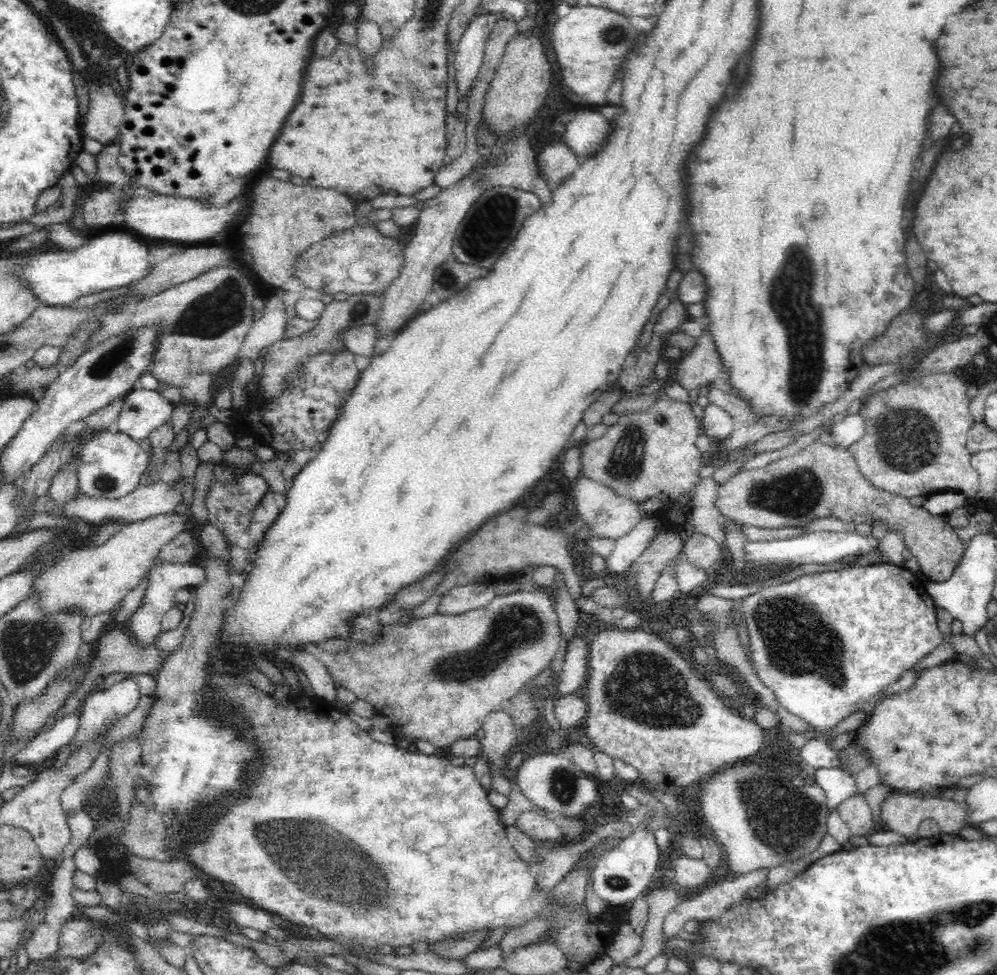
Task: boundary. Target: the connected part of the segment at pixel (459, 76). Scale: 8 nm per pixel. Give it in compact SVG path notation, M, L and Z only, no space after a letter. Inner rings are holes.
M484 12L473 16L464 31L455 50L453 68L455 68L455 83L458 98L464 102L471 96L471 87L478 76L478 70L483 63L485 42L496 26L497 16L491 12ZM468 94L466 98L462 98Z

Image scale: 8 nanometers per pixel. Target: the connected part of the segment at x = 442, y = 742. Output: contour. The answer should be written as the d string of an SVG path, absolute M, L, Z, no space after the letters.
M538 589L533 592L516 591L508 593L506 596L497 595L483 607L474 610L462 612L462 614L435 614L423 617L422 620L412 620L410 624L396 624L394 626L386 626L384 628L384 636L378 640L376 646L368 646L368 644L358 644L354 646L354 650L346 650L340 652L336 656L336 664L340 666L340 670L329 672L333 680L340 682L344 688L348 688L356 694L358 699L369 702L380 715L386 716L390 720L390 730L395 734L397 739L409 740L414 742L416 739L426 740L438 748L446 748L454 744L454 741L460 739L468 739L480 735L480 729L484 718L494 712L504 708L502 702L514 698L518 692L522 692L522 686L526 686L531 678L536 678L538 674L542 674L542 670L546 670L546 666L550 666L550 662L554 660L558 646L560 646L560 627L558 626L558 617L554 611L554 602L546 592Z

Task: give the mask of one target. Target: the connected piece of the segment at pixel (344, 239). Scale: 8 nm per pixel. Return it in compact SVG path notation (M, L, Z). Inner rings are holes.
M354 226L338 234L328 235L311 243L294 258L294 277L303 284L324 294L333 295L380 295L386 293L386 286L402 270L403 247L389 235L384 235L376 226Z

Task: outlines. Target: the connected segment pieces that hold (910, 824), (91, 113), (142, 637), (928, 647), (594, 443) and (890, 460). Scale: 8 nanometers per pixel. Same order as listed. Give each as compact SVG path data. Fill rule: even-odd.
M890 791L888 798L881 804L880 823L894 832L904 837L906 843L914 841L914 836L917 834L919 824L926 818L931 818L937 822L941 828L941 833L944 835L957 835L960 828L964 826L965 818L969 813L968 803L966 800L962 804L957 804L950 800L944 800L941 794L934 797L923 794L908 794L907 792Z
M92 84L90 102L85 114L83 130L85 136L98 140L102 146L115 143L118 138L119 122L122 122L122 95L117 96L110 85Z
M165 561L159 564L152 563L147 572L145 580L148 581L148 584L146 584L141 604L127 623L131 636L137 640L139 646L152 644L163 631L161 622L166 610L172 606L176 591L184 587L192 588L198 586L206 579L206 571L202 567L192 565L190 562L174 563Z
M888 564L806 574L744 597L740 606L732 610L732 622L738 614L746 622L754 661L751 665L760 682L772 690L790 714L822 732L860 710L874 694L896 682L904 670L943 642L944 636L936 623L936 606L925 589L926 584L921 576Z
M661 395L653 406L642 412L624 412L619 416L618 423L607 428L605 434L598 440L585 440L581 445L580 475L588 477L612 490L618 495L638 504L647 498L656 497L662 503L660 516L672 514L678 510L678 496L686 492L694 492L696 484L701 479L696 476L702 466L706 465L703 454L694 444L702 434L702 420L698 420L688 403L679 403L668 395Z
M934 374L914 378L910 382L893 385L886 392L874 396L859 414L865 422L865 434L861 440L849 446L860 472L878 489L912 498L930 496L942 490L957 490L967 497L975 497L980 478L970 462L971 452L966 447L967 435L975 424L968 411L969 398L964 384L956 374Z

